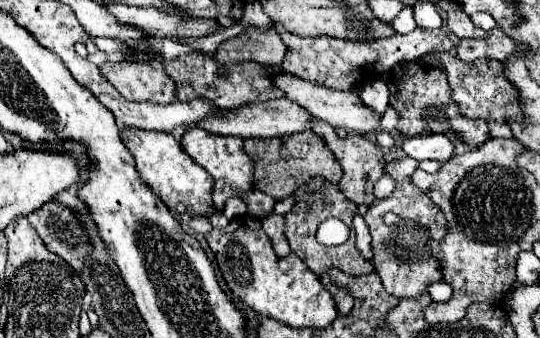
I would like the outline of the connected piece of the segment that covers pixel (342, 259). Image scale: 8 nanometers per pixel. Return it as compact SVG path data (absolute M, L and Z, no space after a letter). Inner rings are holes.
M325 181L323 185L327 185L329 189L323 189L323 191L319 191L319 193L313 193L313 195L309 195L307 199L295 203L295 207L285 215L285 237L287 237L287 241L289 241L291 251L293 251L297 257L301 257L301 259L307 263L307 267L309 267L309 269L323 281L323 285L329 289L331 297L333 297L335 303L337 303L339 315L347 315L347 313L353 309L353 299L351 299L349 293L341 291L339 287L335 287L335 285L329 281L327 269L329 269L329 267L337 267L337 269L343 269L343 271L349 273L349 275L365 275L365 273L371 273L371 271L373 271L373 265L371 265L369 261L365 261L365 259L359 255L357 247L355 247L353 215L357 213L357 205L351 203L351 199L347 199L347 197L343 195L343 191L339 189L337 183ZM327 197L331 197L331 203L327 203ZM329 217L341 219L341 221L351 229L349 239L347 239L343 245L339 245L339 247L325 247L325 245L317 243L317 239L315 239L315 231L317 231L319 223L325 221L325 219L329 219Z

